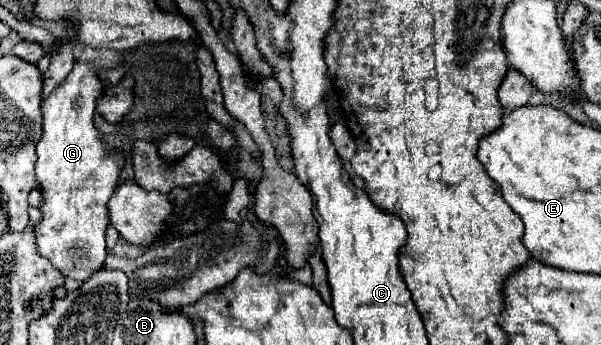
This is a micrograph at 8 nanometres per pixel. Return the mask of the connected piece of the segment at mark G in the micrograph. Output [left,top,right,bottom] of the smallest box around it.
[34,64,122,280]

